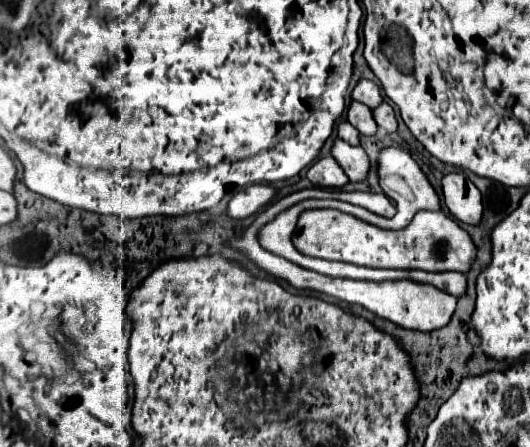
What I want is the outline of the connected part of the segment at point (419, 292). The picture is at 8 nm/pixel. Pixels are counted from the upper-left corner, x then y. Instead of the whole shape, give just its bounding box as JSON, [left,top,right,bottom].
[233,188,457,332]

